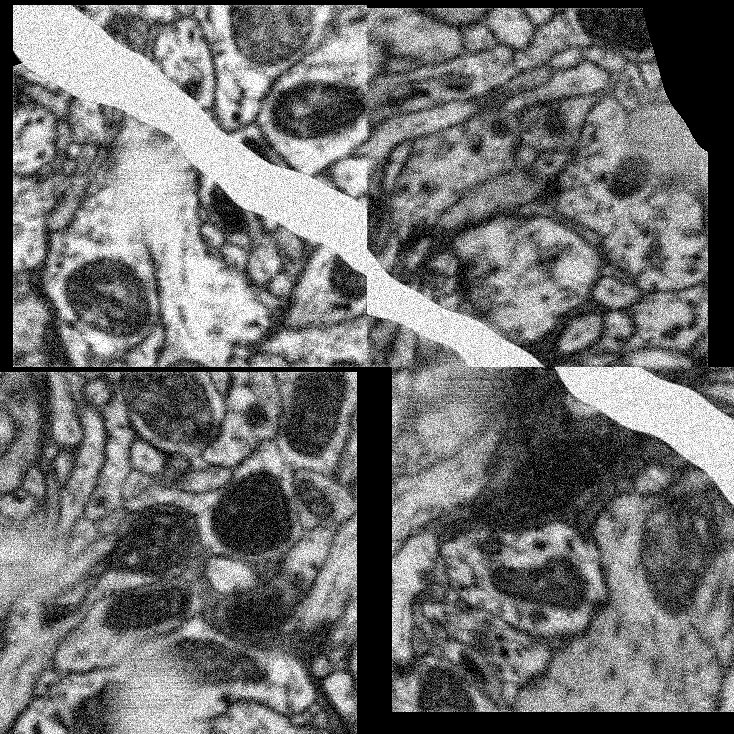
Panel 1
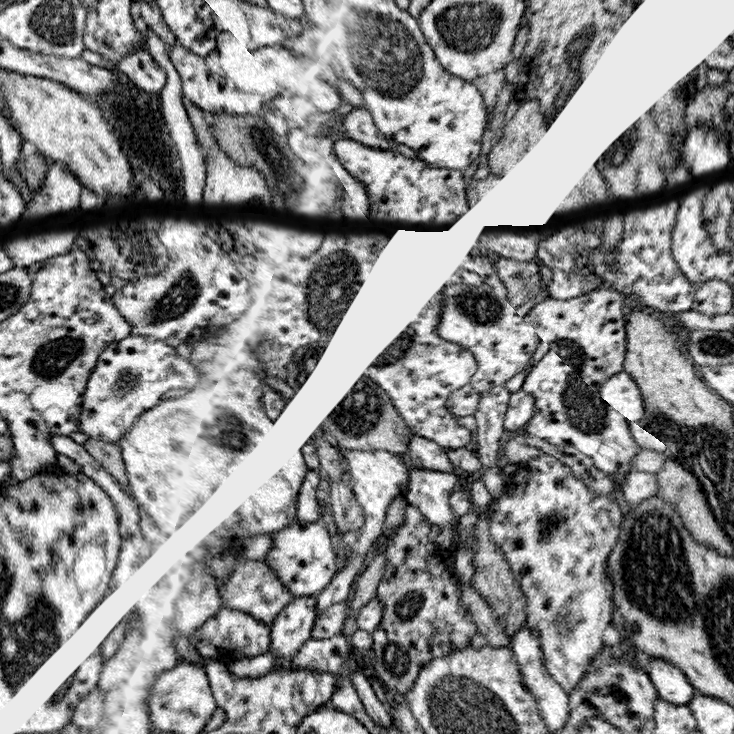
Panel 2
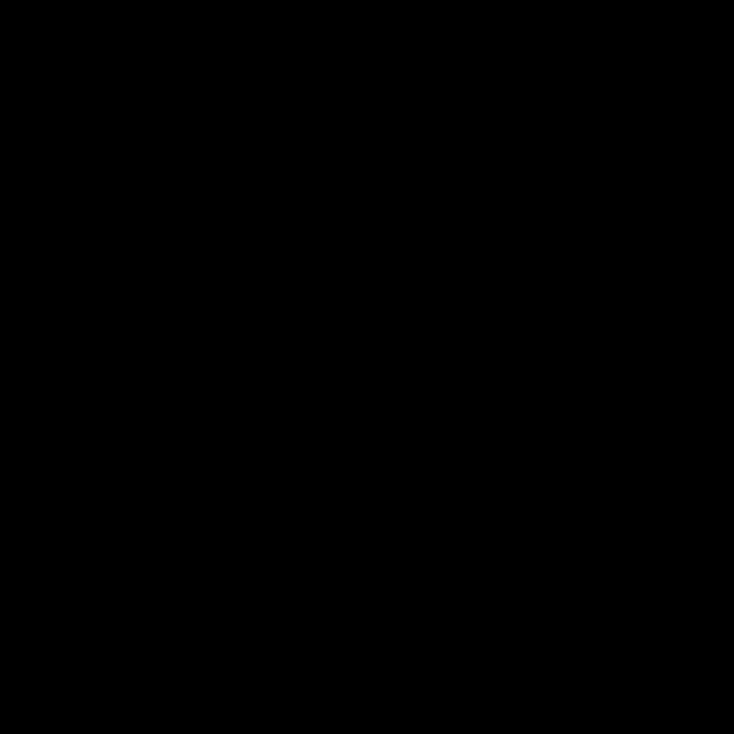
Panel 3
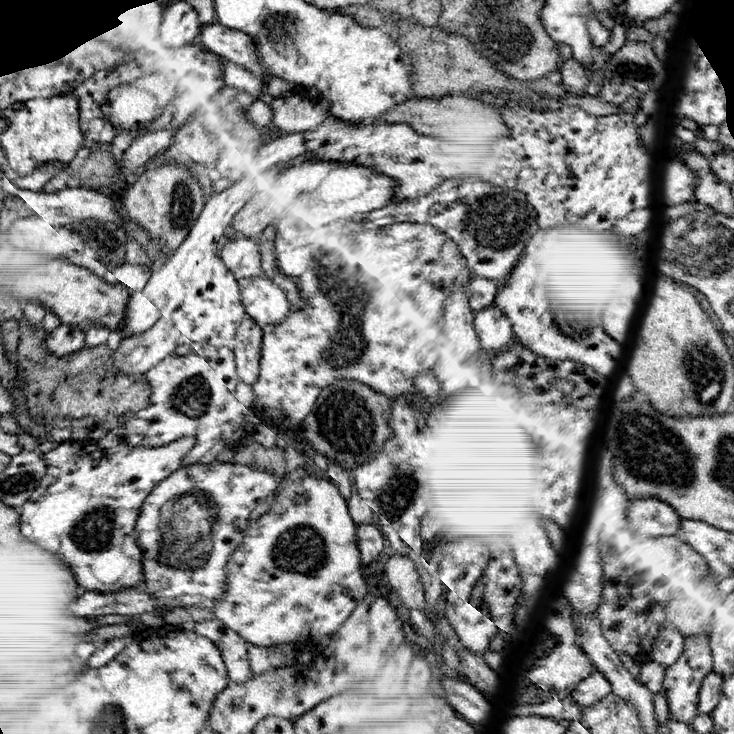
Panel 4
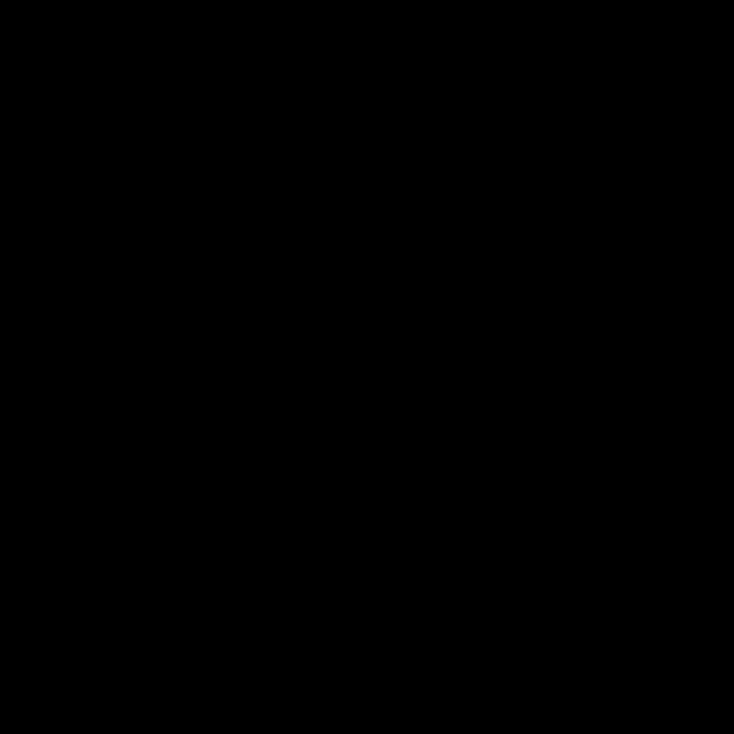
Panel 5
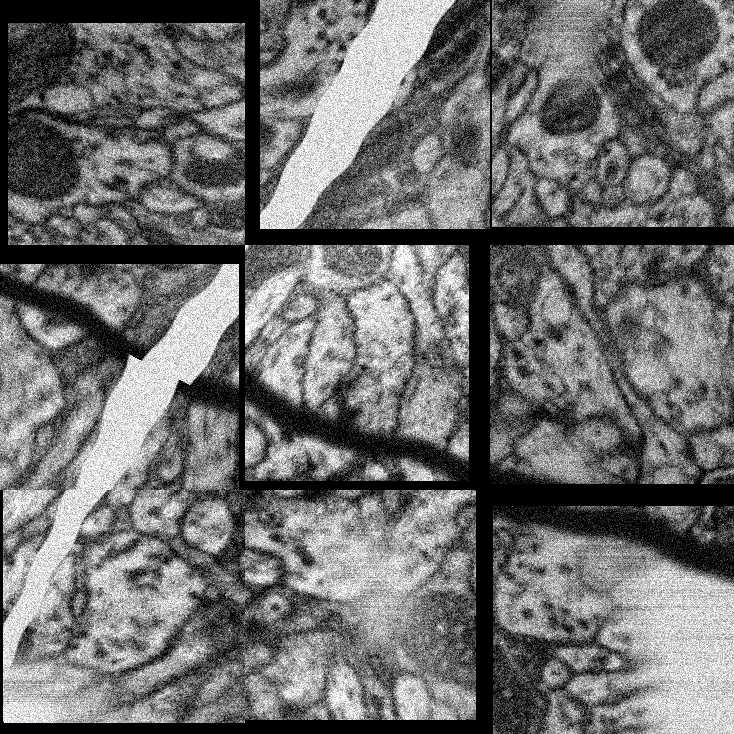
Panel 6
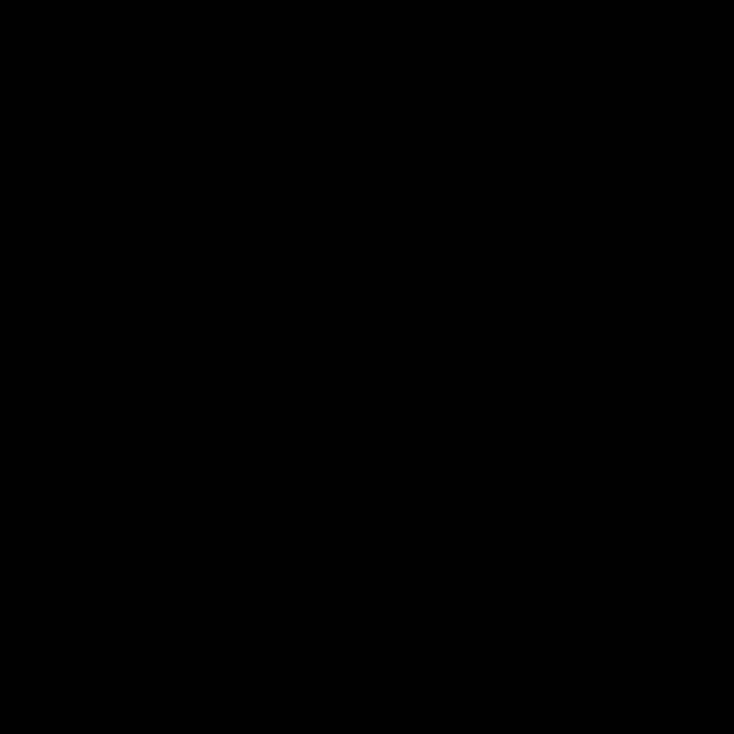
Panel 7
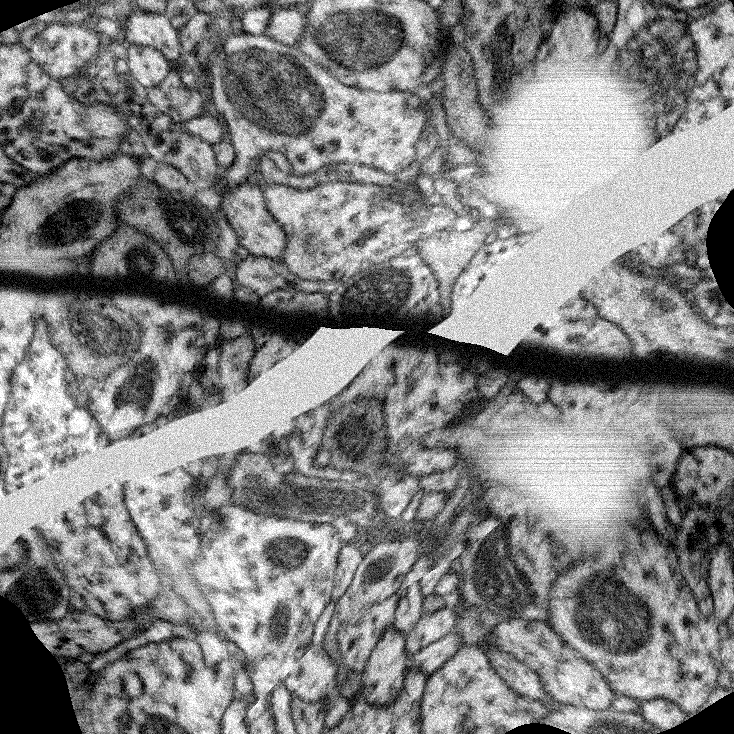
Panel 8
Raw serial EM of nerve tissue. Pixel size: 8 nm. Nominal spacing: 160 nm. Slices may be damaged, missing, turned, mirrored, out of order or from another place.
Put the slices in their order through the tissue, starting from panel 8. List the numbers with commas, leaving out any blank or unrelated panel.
8, 2, 4, 1, 6

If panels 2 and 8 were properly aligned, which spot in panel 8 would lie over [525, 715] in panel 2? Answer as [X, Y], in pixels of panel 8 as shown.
[659, 589]

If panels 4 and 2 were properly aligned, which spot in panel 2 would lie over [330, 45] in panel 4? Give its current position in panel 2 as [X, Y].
[420, 82]

